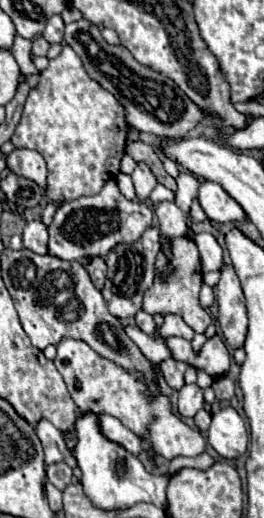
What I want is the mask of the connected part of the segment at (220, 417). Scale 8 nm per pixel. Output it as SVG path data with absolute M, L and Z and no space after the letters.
M222 407L212 413L212 423L208 429L208 443L218 455L226 459L236 459L248 449L248 431L244 419L234 407Z

